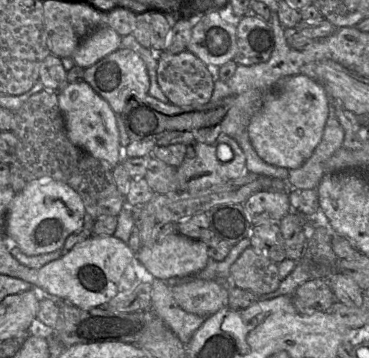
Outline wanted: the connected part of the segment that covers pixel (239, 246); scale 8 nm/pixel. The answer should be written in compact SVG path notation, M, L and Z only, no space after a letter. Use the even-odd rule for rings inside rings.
M249 237L244 238L231 247L229 254L226 256L224 260L214 261L209 257L206 266L202 270L183 277L173 277L166 280L165 282L167 282L168 286L170 287L188 283L196 279L221 281L221 284L227 285L231 265L236 261L240 254L249 246Z

